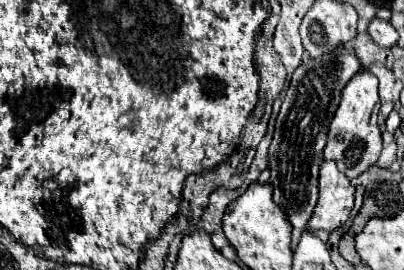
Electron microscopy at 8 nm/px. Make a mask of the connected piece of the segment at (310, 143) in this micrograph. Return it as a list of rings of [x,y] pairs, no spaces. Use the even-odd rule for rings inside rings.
[[[350,43],[336,47],[320,59],[308,59],[294,71],[280,107],[274,139],[268,149],[268,161],[274,201],[280,201],[280,209],[292,223],[292,251],[296,249],[296,239],[306,231],[318,201],[318,167],[324,163],[322,151],[328,137],[328,125],[334,119],[344,85],[360,71],[360,67],[360,59]]]

